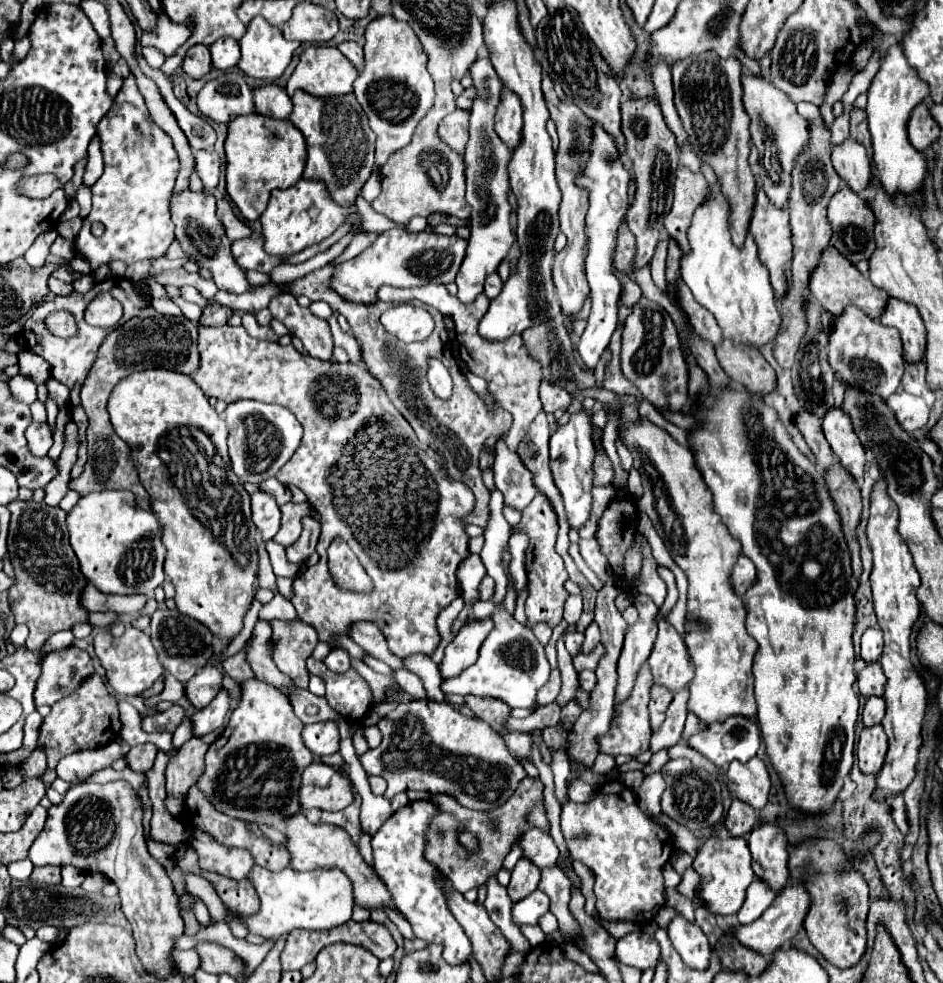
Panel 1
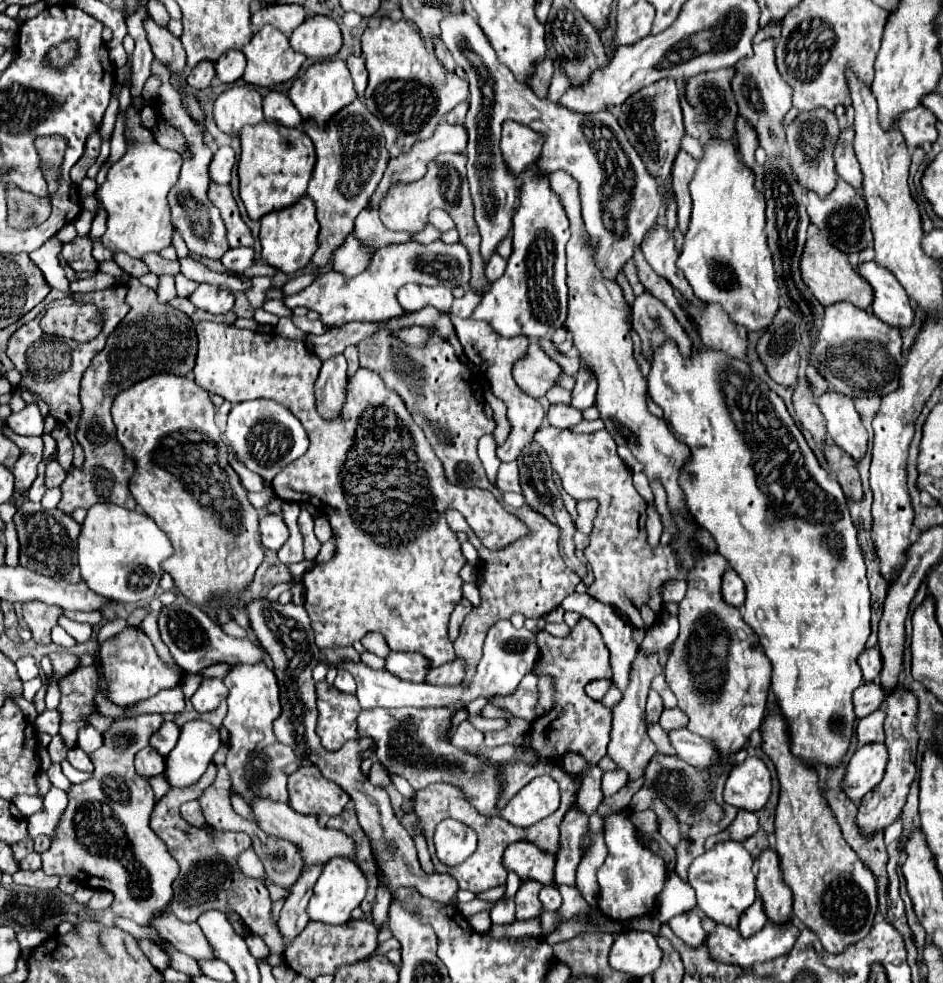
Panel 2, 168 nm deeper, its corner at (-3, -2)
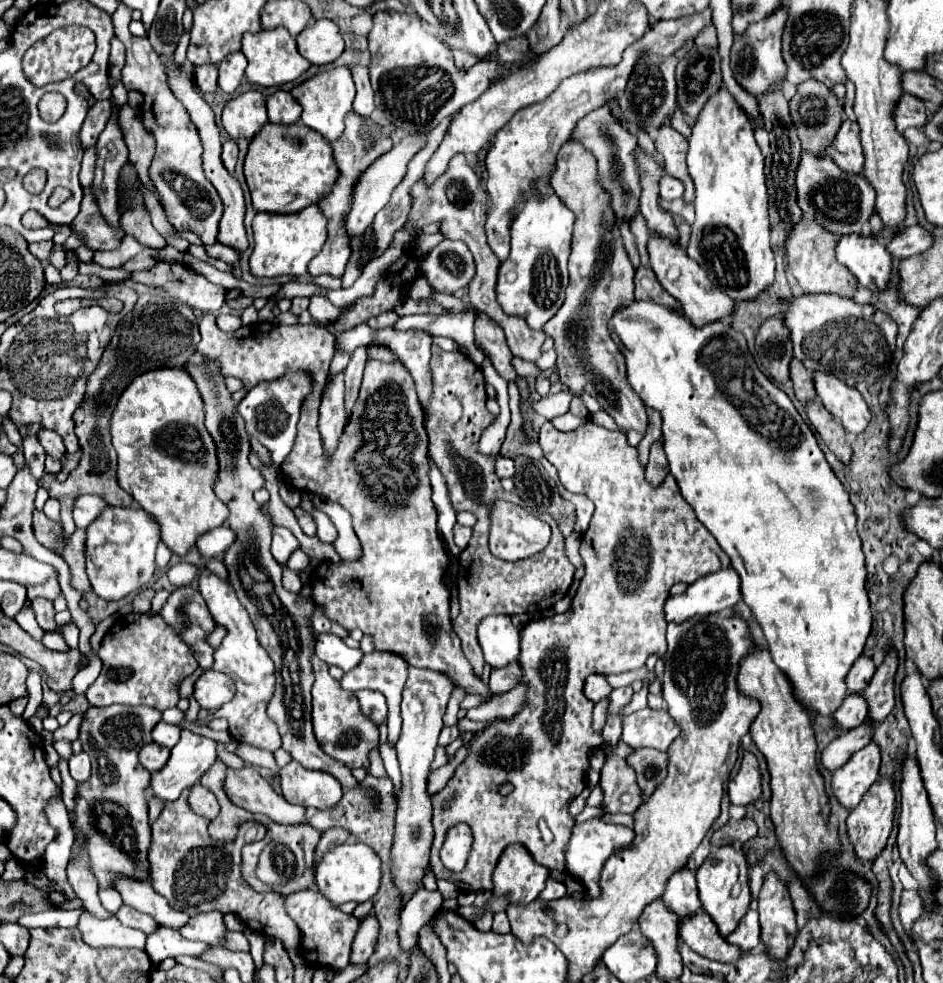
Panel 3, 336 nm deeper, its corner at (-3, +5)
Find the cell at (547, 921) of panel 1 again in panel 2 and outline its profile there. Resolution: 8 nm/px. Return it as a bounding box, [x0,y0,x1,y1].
[491,917,543,939]

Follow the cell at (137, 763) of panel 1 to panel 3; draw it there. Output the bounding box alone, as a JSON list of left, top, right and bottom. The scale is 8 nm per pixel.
[139,742,171,772]

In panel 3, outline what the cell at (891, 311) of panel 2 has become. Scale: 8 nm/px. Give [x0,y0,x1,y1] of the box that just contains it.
[835,234,891,290]

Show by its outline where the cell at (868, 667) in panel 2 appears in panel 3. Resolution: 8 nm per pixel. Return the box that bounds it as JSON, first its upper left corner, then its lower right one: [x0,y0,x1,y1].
[845,656,875,694]

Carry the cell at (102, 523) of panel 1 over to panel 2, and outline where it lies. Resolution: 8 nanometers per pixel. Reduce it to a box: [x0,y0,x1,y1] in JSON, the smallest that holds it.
[79,503,169,603]

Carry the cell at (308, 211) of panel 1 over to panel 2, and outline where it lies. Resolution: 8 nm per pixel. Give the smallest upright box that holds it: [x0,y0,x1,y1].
[261,195,319,273]

